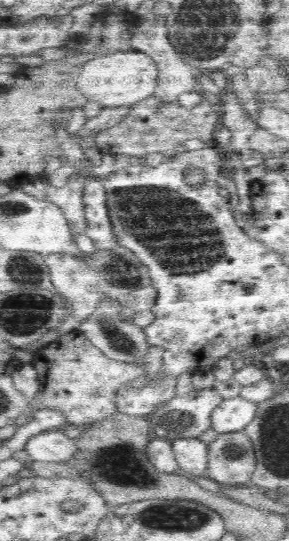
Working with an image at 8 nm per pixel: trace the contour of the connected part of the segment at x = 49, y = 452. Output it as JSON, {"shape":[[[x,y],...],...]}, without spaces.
{"shape":[[[52,429],[33,436],[24,447],[23,457],[27,461],[63,463],[78,452],[77,444],[65,436],[63,430]]]}

